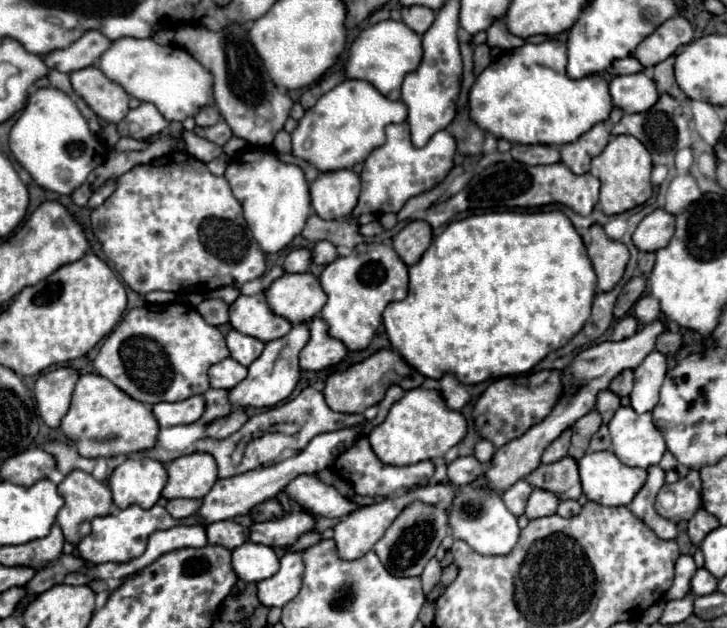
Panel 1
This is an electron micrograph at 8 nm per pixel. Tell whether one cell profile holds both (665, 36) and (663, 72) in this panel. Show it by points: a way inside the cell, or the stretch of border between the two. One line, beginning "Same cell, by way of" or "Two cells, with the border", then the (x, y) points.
Two cells, with the border (650, 71), (652, 67), (655, 67), (657, 64), (660, 64), (661, 62), (663, 62), (663, 60), (669, 58), (669, 56), (676, 55)

